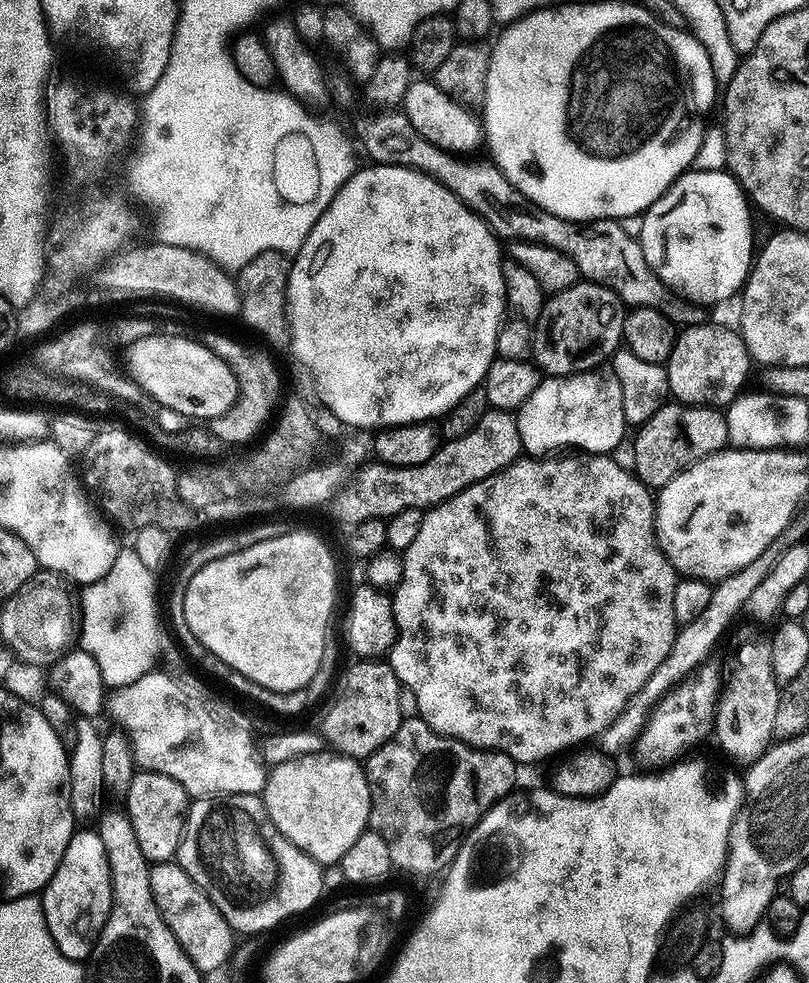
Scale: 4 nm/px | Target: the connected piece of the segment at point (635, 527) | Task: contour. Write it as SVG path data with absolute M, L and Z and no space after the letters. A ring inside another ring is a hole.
M556 454L551 458L521 458L512 463L509 468L503 468L498 474L490 474L490 478L482 478L482 482L474 482L466 486L466 490L462 490L457 496L451 496L446 502L437 504L435 508L429 508L424 512L422 527L418 530L417 537L402 553L404 558L402 582L398 582L398 586L391 593L394 622L396 623L396 640L392 644L392 649L388 651L386 659L401 685L410 689L414 698L418 698L419 719L425 720L438 734L448 736L452 740L461 740L463 744L468 744L472 748L486 748L489 752L501 752L520 766L536 764L539 760L548 760L551 756L556 756L559 752L574 747L575 744L586 743L591 736L593 739L599 737L601 732L605 732L614 722L614 718L618 718L618 714L628 704L630 698L638 694L638 690L642 690L646 678L650 678L650 674L654 674L654 670L662 666L666 654L670 654L670 646L674 646L674 638L678 631L674 618L674 590L678 573L666 558L664 551L661 550L659 541L656 540L656 502L653 493L648 485L644 484L627 467L624 469L618 461L612 459L616 458L608 454Z

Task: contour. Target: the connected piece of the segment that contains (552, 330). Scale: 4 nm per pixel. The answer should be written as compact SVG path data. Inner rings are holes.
M577 282L561 292L553 292L544 301L544 308L532 329L532 354L541 373L548 376L572 376L576 372L590 372L601 367L616 349L621 347L624 338L624 318L626 305L611 291L601 284Z

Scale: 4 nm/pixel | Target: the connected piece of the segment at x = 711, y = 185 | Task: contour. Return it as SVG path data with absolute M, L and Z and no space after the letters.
M689 170L681 174L662 194L662 198L654 201L647 212L643 213L639 221L641 224L638 241L650 270L669 291L675 292L692 304L713 306L712 304L720 304L723 300L730 299L732 295L735 297L748 280L748 272L752 268L754 259L753 209L731 172L696 171Z

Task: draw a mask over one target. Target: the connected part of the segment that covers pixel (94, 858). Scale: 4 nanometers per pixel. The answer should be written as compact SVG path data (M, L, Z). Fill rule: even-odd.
M77 830L70 838L70 846L66 846L58 870L54 870L50 882L42 890L42 903L48 933L60 953L68 960L87 961L112 909L110 862L106 858L106 846L102 846L102 838L97 832Z

